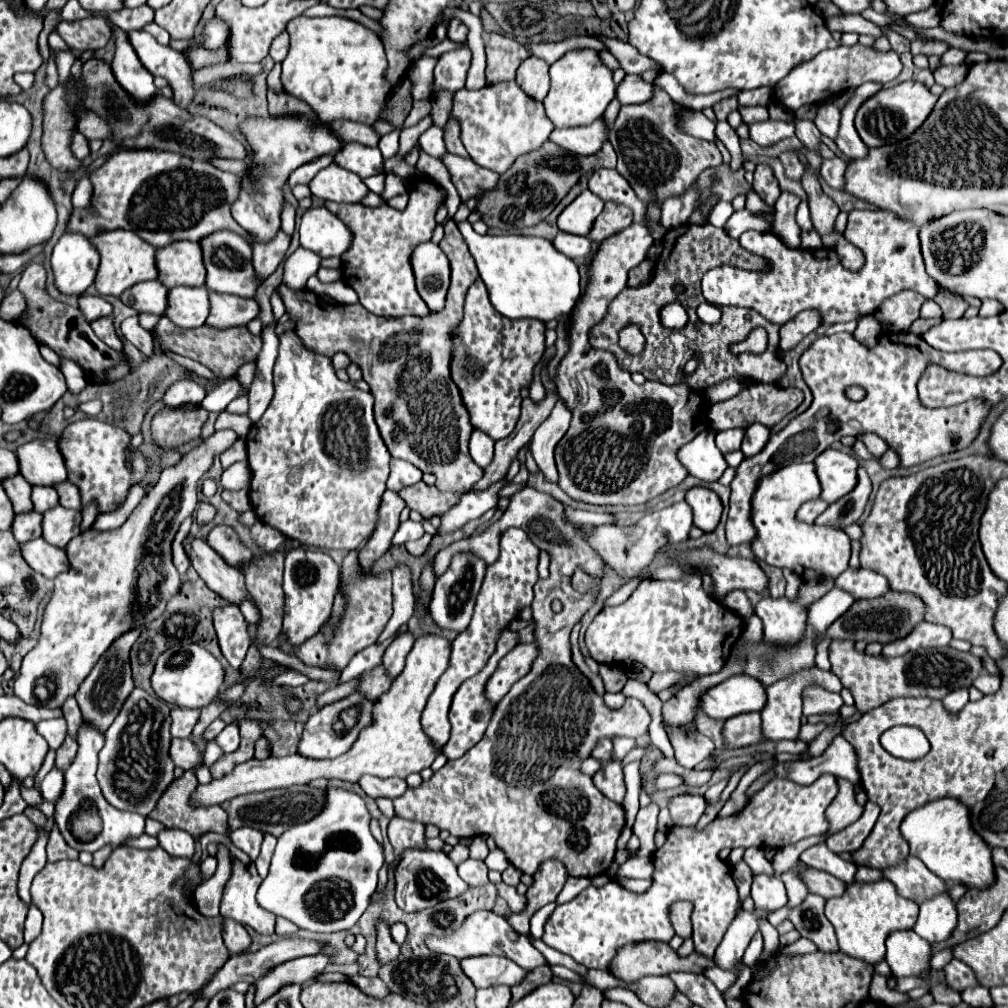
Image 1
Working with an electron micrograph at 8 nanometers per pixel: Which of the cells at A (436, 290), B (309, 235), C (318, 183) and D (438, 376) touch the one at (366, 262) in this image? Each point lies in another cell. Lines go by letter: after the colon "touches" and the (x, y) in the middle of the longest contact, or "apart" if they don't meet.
A: touches (414, 275)
B: touches (343, 223)
C: touches (342, 202)
D: touches (391, 316)

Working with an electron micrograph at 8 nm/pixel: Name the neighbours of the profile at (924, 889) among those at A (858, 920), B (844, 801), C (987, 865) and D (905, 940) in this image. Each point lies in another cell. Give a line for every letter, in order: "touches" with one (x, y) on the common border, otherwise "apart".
A: touches (899, 892)
B: apart
C: touches (929, 869)
D: apart

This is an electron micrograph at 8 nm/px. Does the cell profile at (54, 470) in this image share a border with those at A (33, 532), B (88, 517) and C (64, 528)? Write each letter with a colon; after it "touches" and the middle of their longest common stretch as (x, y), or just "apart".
A: apart
B: apart
C: apart

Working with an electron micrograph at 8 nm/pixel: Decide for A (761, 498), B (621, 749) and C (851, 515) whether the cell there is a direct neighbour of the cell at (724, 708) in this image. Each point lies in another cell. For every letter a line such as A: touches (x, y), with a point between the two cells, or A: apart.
A: apart
B: apart
C: apart

